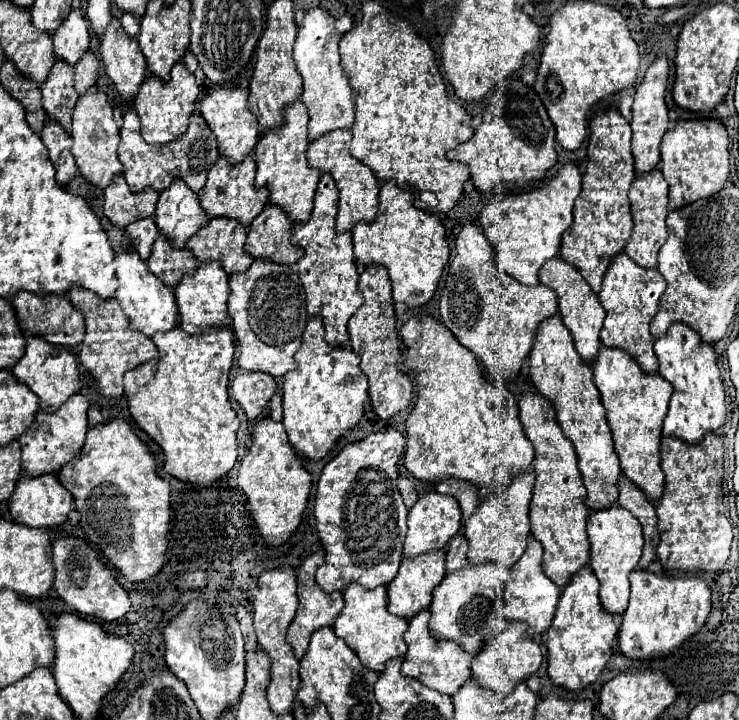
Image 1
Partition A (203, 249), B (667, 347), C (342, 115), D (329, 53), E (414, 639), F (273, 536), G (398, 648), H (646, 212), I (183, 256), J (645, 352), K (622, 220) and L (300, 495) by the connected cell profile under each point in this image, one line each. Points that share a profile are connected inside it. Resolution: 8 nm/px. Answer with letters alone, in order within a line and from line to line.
A
B
C D
E
F L
G
H
I
J
K

